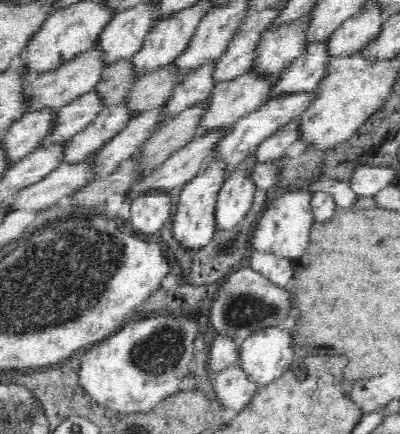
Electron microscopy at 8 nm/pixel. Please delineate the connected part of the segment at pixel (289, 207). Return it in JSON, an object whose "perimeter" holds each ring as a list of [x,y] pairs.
{"perimeter":[[[300,188],[283,194],[280,198],[269,200],[272,204],[266,205],[266,209],[260,216],[253,237],[254,248],[252,251],[270,251],[276,255],[297,259],[310,248],[310,234],[314,220],[314,209],[312,209],[313,192],[308,188]]]}

